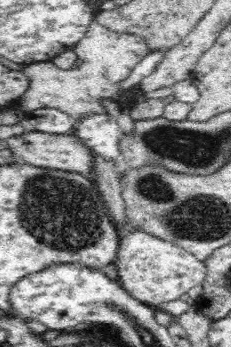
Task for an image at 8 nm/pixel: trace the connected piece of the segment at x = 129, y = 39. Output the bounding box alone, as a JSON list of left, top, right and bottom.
[16,21,150,121]

